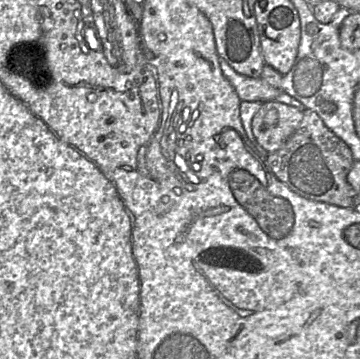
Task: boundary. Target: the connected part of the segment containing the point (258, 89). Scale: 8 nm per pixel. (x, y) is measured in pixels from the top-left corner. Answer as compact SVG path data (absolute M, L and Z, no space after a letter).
M219 56L221 71L233 86L241 101L274 101L280 93L285 93L281 88L269 85L262 78L252 78L236 72L223 58Z

